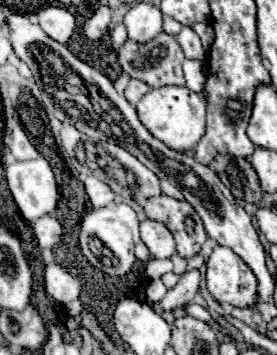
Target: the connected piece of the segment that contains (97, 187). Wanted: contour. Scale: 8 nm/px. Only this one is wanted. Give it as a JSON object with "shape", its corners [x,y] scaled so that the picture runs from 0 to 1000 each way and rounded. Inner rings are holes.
{"shape":[[[310,493],[310,499],[296,504],[296,515],[303,515],[310,544],[318,544],[318,555],[325,555],[325,572],[332,572],[339,583],[383,583],[383,577],[397,577],[397,572],[412,566],[412,555],[419,555],[419,544],[397,532],[397,521],[383,521],[383,515],[375,515],[368,504],[354,504],[354,499]]]}

